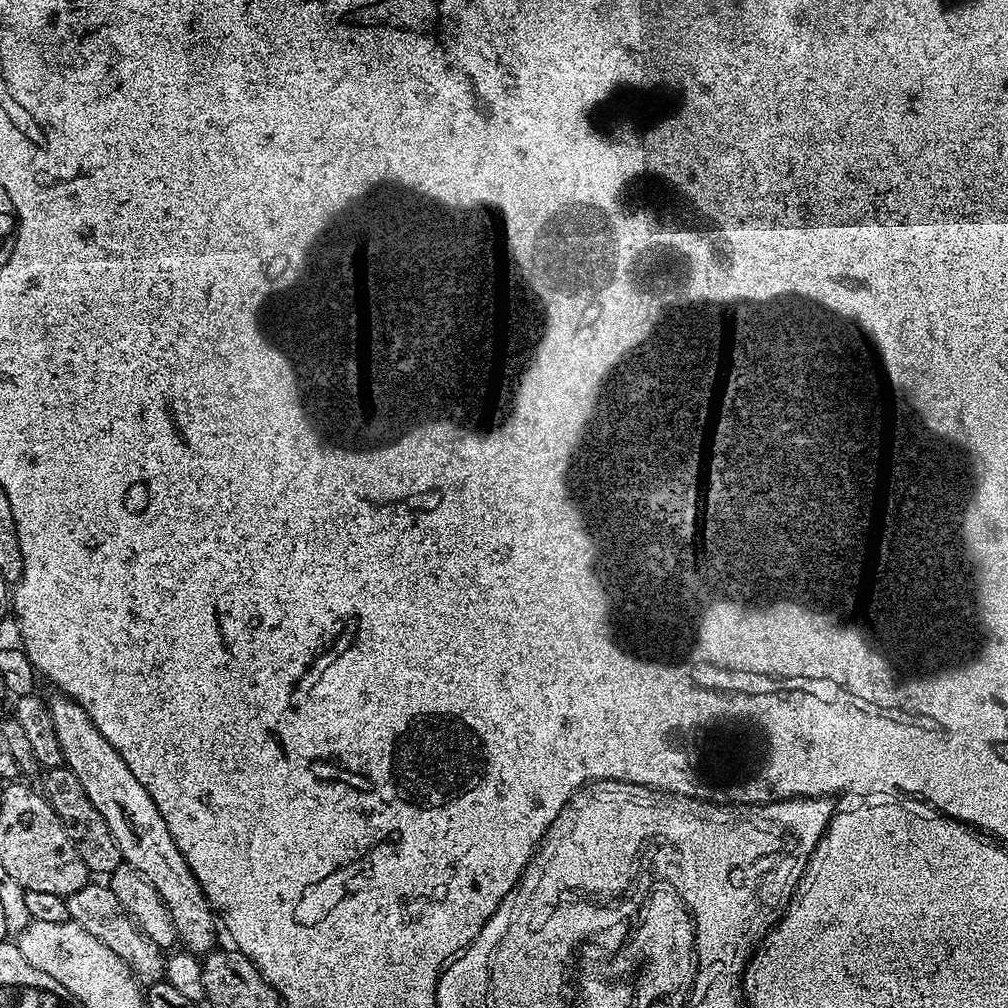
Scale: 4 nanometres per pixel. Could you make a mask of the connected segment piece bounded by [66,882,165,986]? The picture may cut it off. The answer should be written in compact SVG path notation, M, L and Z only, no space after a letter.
M89 882L82 890L68 896L66 902L71 923L82 926L88 934L98 938L104 946L109 946L114 954L126 962L132 975L140 981L141 985L156 984L157 981L165 977L165 965L162 963L161 949L154 946L150 938L146 938L137 930L133 921L124 913L124 909L114 892L106 884Z

